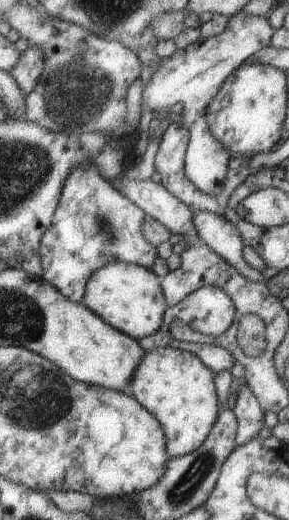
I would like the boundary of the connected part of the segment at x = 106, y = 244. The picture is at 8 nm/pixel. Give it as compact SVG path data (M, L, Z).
M94 163L74 166L62 184L50 225L42 234L38 255L41 259L41 279L56 288L68 300L81 303L85 283L90 274L110 262L124 262L149 268L157 256L156 247L145 240L140 224L146 214L98 173Z

